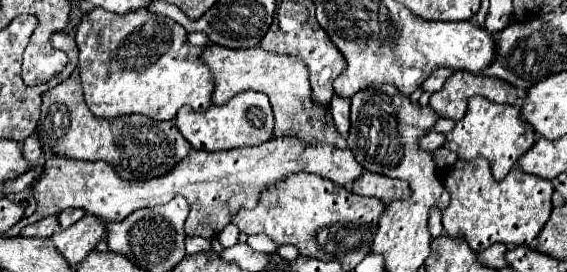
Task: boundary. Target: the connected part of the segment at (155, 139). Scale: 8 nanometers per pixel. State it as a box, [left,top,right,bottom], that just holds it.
[38,69,190,179]

